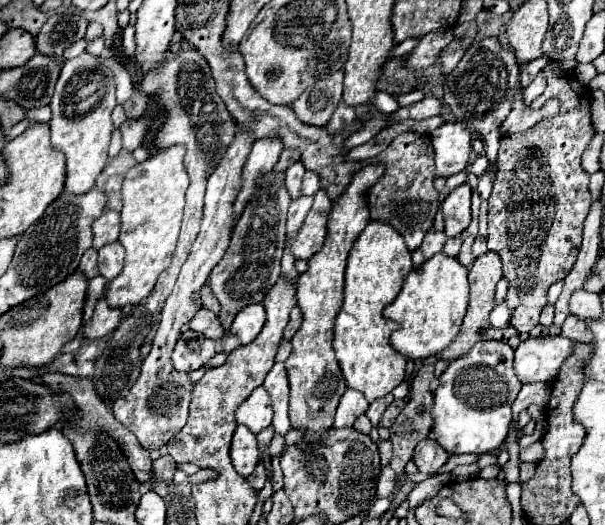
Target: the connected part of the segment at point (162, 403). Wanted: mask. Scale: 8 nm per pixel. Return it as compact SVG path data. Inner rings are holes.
M238 129L236 137L234 137L232 145L228 147L226 155L222 157L220 165L210 175L208 189L206 189L202 227L200 227L200 233L192 245L188 261L182 265L180 277L178 277L170 297L166 299L166 303L162 307L160 323L158 323L156 335L152 339L152 349L150 349L146 361L142 363L140 377L132 385L130 393L126 397L118 397L118 401L114 401L114 405L112 405L114 417L118 417L118 421L122 421L122 425L126 425L136 435L140 445L148 451L160 449L162 445L166 445L170 441L170 437L174 437L182 429L182 425L186 425L194 385L190 381L190 373L182 373L182 371L176 371L172 367L170 353L174 349L174 343L180 337L180 327L184 323L188 323L194 317L194 313L202 307L200 289L206 283L208 273L220 261L220 257L224 255L224 251L228 247L230 233L232 233L230 231L232 229L230 227L232 225L232 201L238 193L240 171L242 171L242 165L248 157L250 149L252 149L252 143L254 143L254 137L248 131Z

